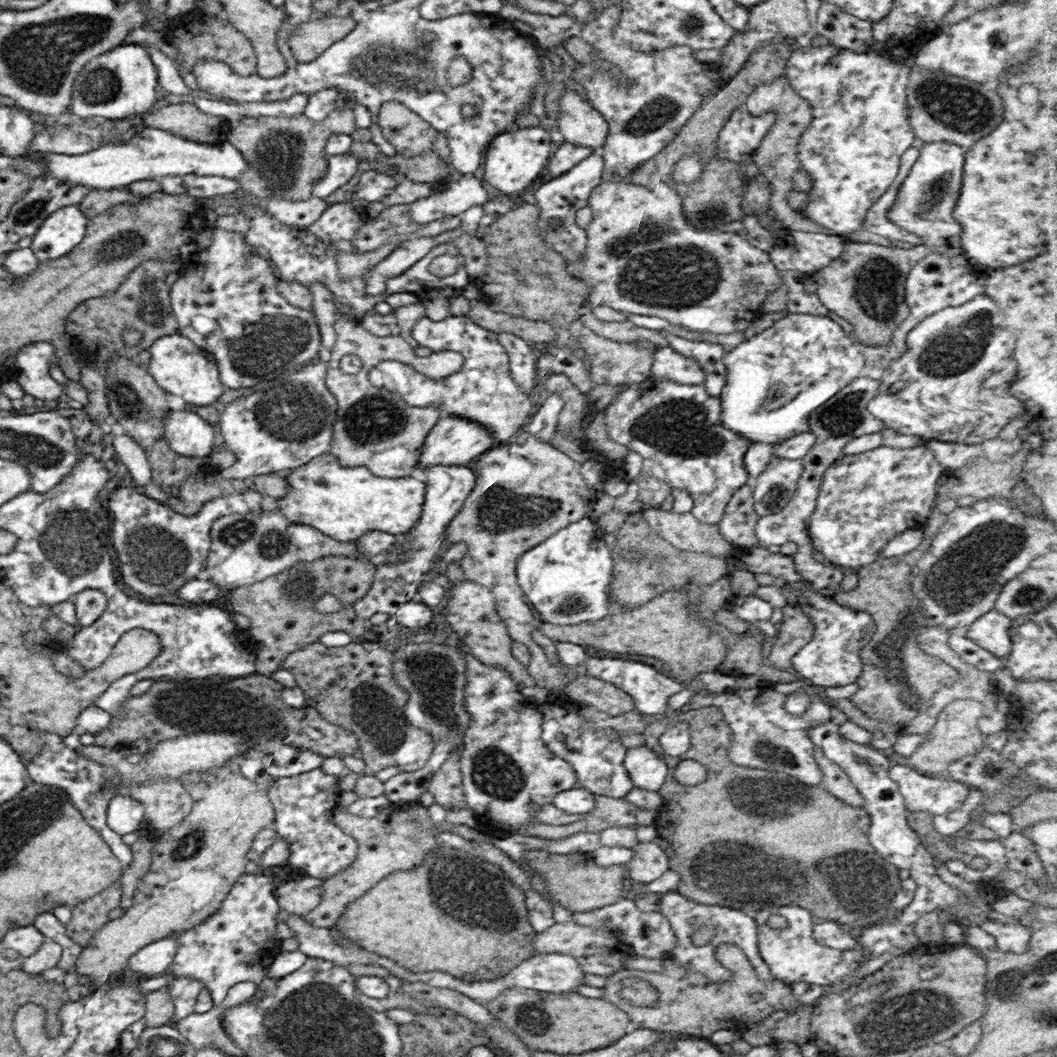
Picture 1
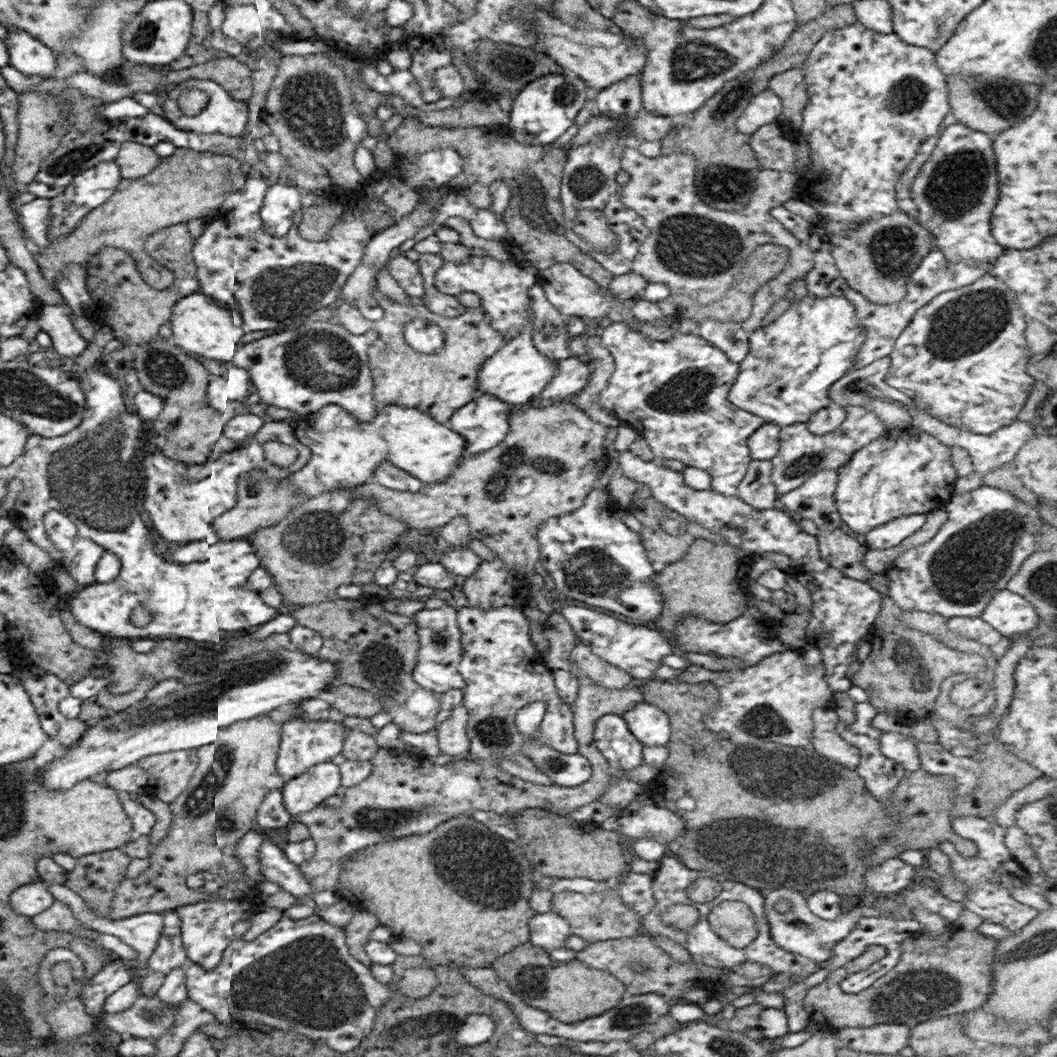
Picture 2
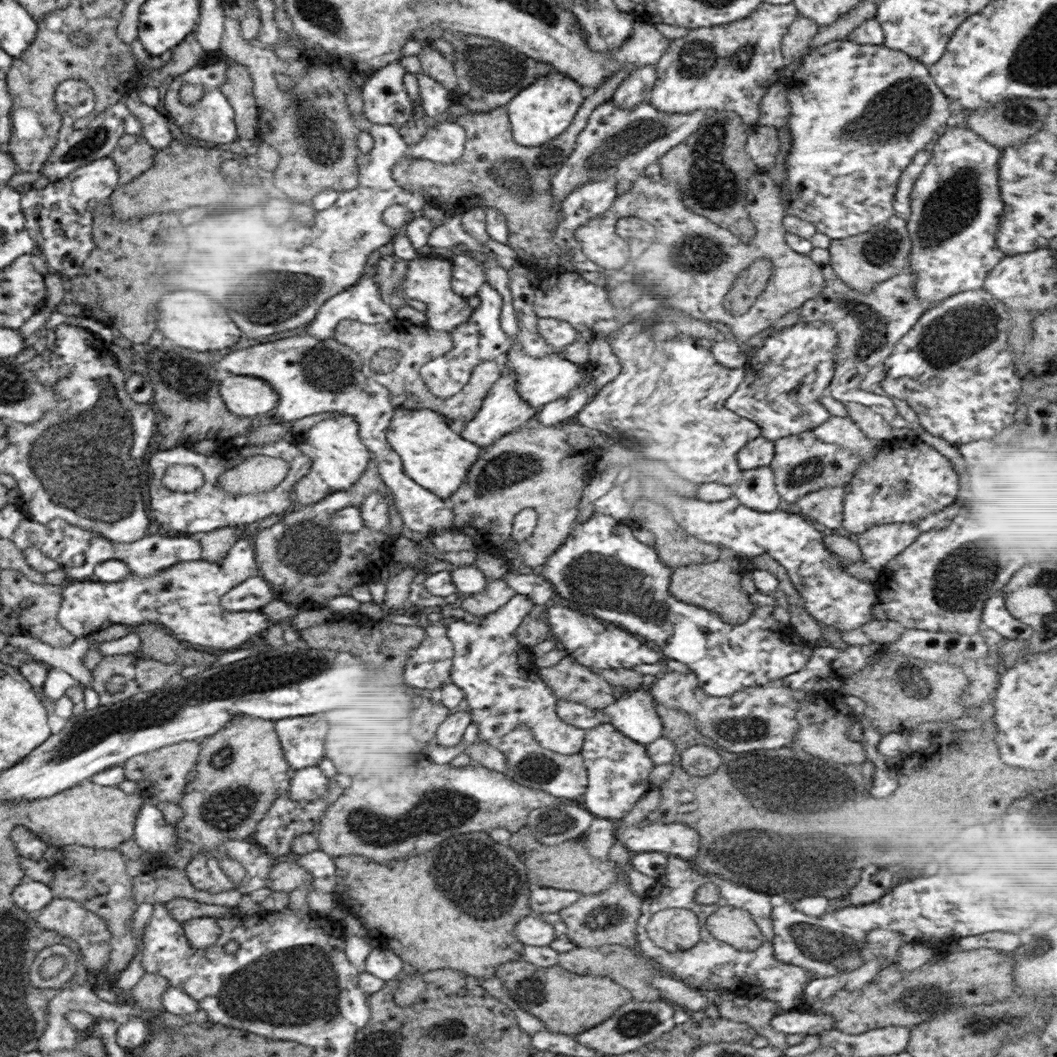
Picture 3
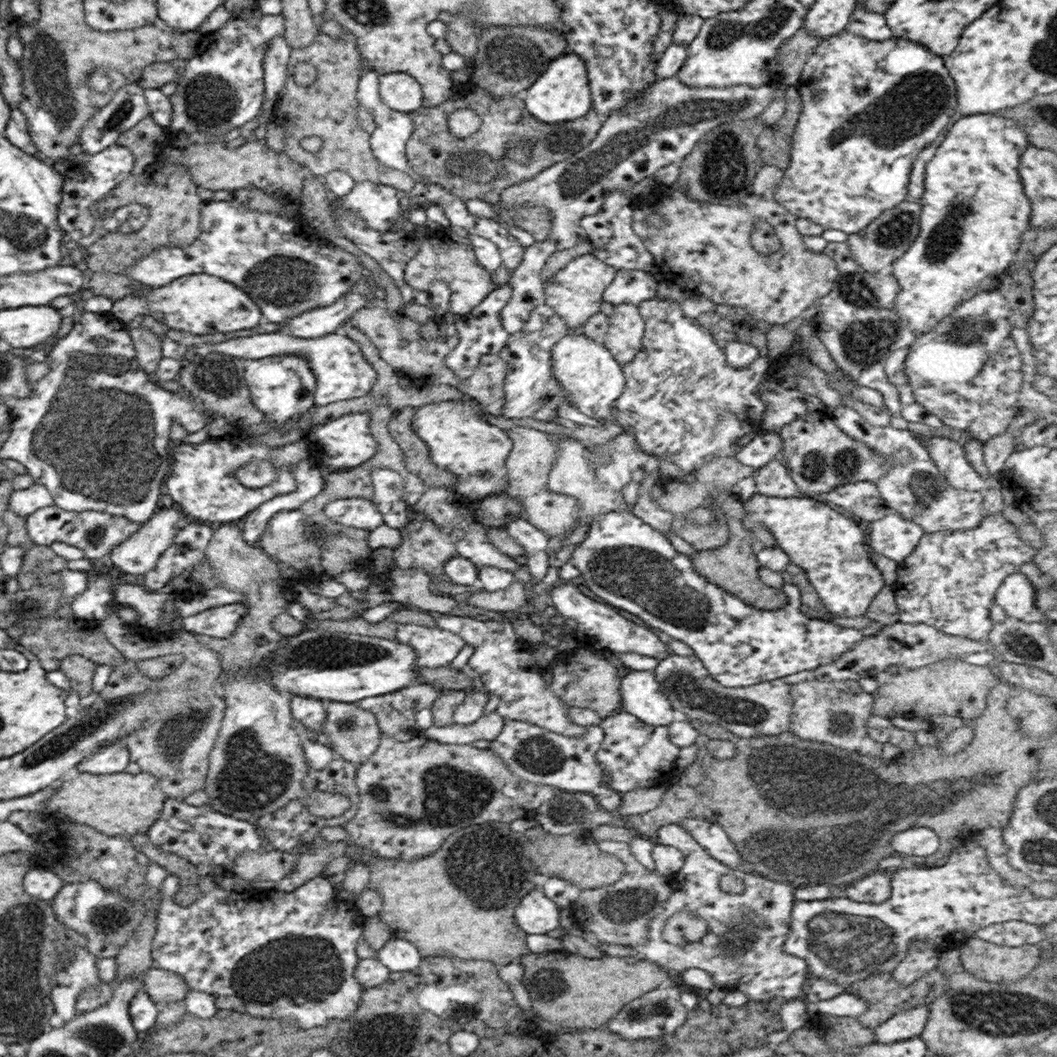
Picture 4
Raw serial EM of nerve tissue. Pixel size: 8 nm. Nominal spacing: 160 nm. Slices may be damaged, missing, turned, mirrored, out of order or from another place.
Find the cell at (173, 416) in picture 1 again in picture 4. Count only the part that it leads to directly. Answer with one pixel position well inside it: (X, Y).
(282, 387)

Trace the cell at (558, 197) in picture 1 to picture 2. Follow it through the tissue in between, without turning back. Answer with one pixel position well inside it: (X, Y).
(587, 180)

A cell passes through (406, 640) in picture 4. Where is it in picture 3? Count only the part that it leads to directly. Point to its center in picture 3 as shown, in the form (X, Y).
(428, 667)

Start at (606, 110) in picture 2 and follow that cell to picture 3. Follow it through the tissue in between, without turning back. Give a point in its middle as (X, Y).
(632, 91)

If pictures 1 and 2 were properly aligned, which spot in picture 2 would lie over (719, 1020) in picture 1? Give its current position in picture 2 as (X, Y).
(717, 991)

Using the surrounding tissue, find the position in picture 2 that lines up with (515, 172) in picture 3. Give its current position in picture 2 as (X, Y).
(515, 165)

